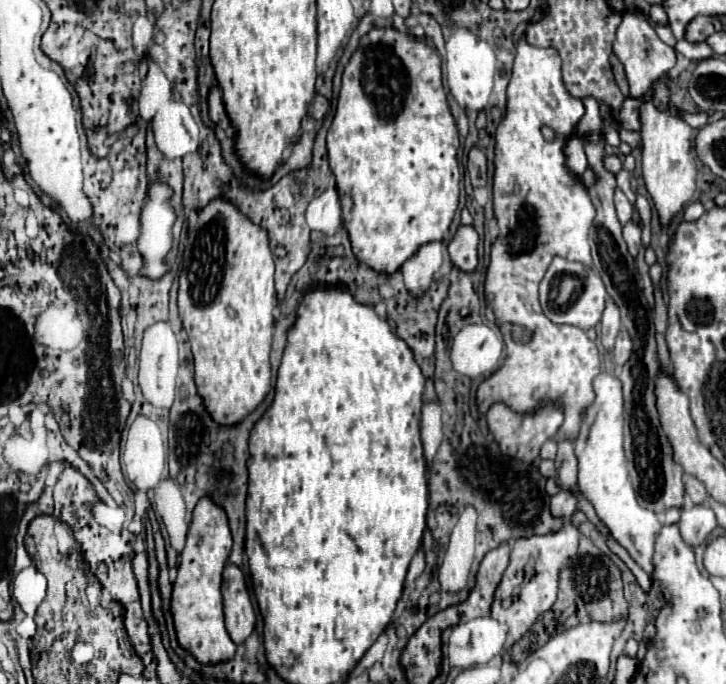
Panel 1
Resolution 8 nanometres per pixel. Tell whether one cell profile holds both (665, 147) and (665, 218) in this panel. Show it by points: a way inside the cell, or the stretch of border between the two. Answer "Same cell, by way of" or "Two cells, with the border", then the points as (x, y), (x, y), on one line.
Same cell, by way of (660, 183)

